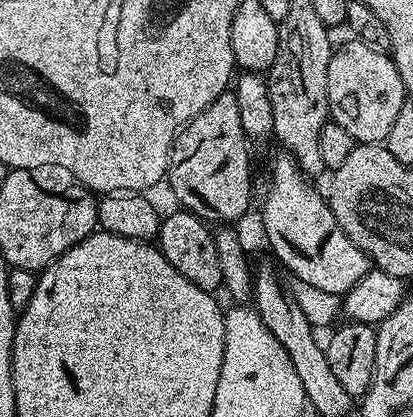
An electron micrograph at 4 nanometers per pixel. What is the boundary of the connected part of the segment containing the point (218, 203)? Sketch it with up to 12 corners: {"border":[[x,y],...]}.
{"border":[[227,90],[177,133],[167,185],[206,222],[253,200]]}

